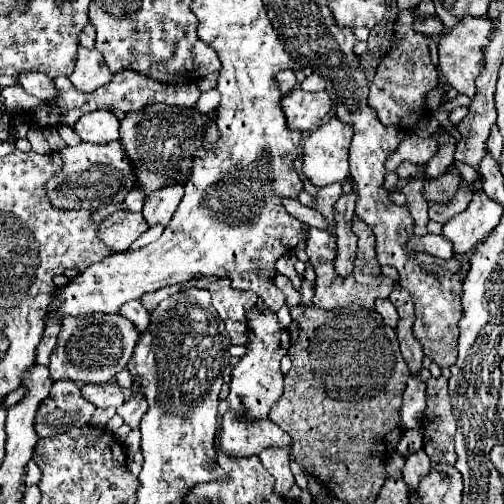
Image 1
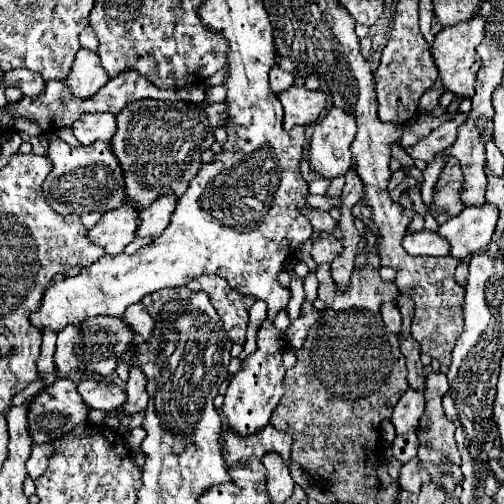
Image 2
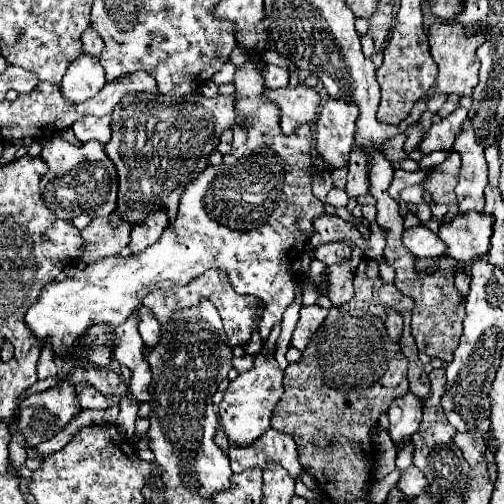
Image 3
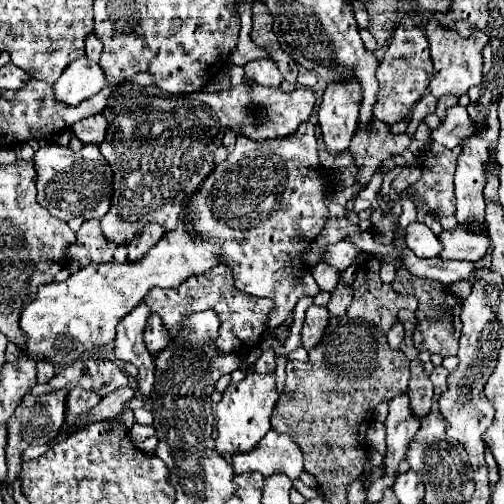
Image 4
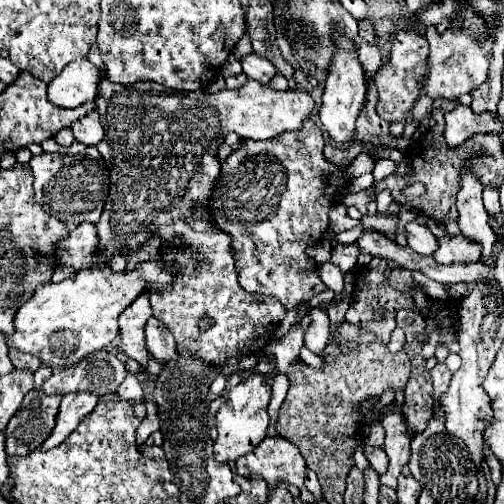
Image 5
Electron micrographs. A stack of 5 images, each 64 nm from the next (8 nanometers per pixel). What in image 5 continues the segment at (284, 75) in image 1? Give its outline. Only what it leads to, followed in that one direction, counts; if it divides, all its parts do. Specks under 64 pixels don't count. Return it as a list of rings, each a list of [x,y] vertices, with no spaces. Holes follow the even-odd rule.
[[[246,54],[242,60],[240,60],[240,64],[242,64],[242,70],[244,70],[244,74],[248,76],[248,78],[252,78],[252,80],[258,80],[258,82],[262,82],[262,84],[268,84],[268,80],[276,74],[276,68],[266,60],[266,58],[262,58],[262,56],[258,56],[258,54]]]

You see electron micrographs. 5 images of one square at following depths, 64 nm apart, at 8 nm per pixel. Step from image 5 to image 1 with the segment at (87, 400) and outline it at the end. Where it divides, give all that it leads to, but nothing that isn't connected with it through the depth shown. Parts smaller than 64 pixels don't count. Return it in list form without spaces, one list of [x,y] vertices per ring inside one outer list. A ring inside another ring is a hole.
[[[116,382],[86,384],[86,386],[80,386],[80,392],[96,408],[110,408],[110,406],[118,408],[124,404],[124,394]]]

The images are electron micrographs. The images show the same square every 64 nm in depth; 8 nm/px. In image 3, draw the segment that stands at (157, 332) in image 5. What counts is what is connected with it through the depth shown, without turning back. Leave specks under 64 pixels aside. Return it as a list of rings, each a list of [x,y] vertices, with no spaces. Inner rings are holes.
[[[140,306],[140,308],[136,308],[134,312],[140,314],[140,318],[142,318],[138,330],[140,330],[140,334],[142,334],[142,340],[144,340],[146,348],[154,348],[154,346],[160,342],[160,324],[158,324],[156,316],[154,316],[152,310],[146,308],[146,306]]]

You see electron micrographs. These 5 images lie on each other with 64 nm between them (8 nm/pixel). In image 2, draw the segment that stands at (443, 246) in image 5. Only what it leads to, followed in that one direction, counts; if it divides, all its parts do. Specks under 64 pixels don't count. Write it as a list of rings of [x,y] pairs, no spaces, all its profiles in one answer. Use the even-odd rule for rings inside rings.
[[[468,206],[458,216],[452,216],[446,224],[442,224],[438,228],[438,234],[450,242],[450,256],[454,256],[456,260],[464,260],[488,248],[496,220],[496,206]]]

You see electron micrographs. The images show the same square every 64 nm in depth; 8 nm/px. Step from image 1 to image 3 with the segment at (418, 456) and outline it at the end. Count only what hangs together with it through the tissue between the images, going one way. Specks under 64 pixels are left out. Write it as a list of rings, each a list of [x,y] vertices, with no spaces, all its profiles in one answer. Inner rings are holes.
[[[410,466],[408,470],[402,472],[396,488],[406,496],[406,500],[412,500],[412,498],[420,496],[422,492],[426,492],[428,480],[424,478],[424,474],[416,466]]]

